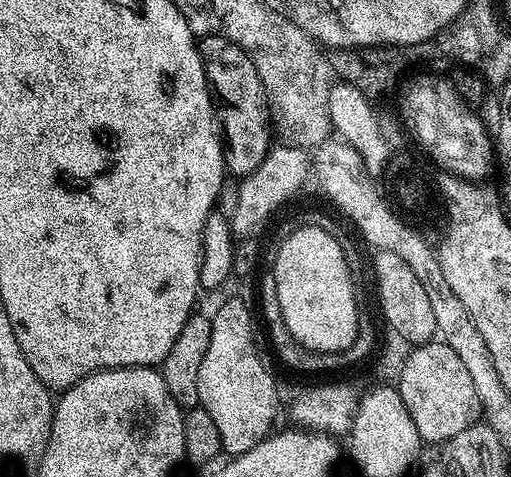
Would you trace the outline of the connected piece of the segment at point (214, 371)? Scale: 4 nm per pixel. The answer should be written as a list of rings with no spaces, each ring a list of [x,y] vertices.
[[[225,300],[217,308],[217,313],[212,313],[211,319],[211,342],[207,345],[207,354],[203,354],[203,366],[199,366],[199,404],[200,407],[207,410],[207,414],[211,414],[211,419],[214,420],[215,426],[219,430],[219,438],[221,439],[222,449],[230,457],[242,456],[247,450],[251,450],[257,445],[260,440],[265,439],[274,431],[273,419],[277,416],[277,384],[273,381],[273,376],[269,373],[267,365],[261,361],[261,352],[257,349],[257,340],[253,337],[253,316],[249,313],[249,308],[241,300]]]

